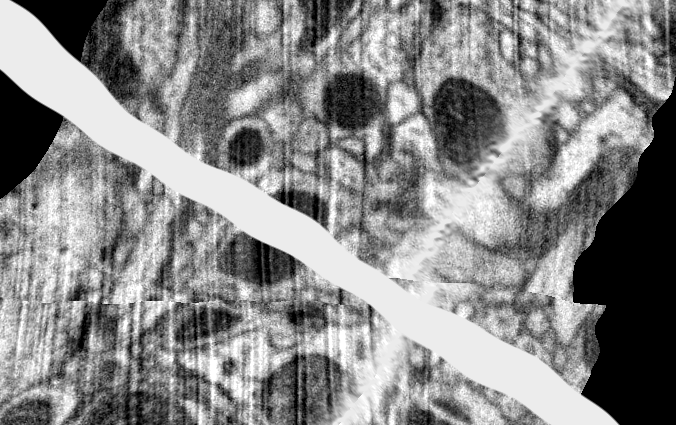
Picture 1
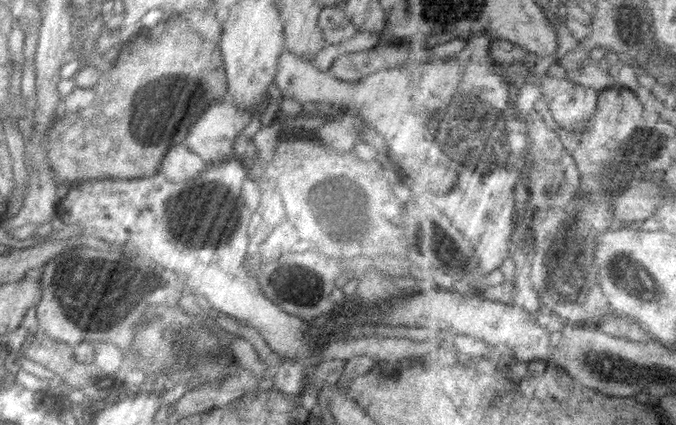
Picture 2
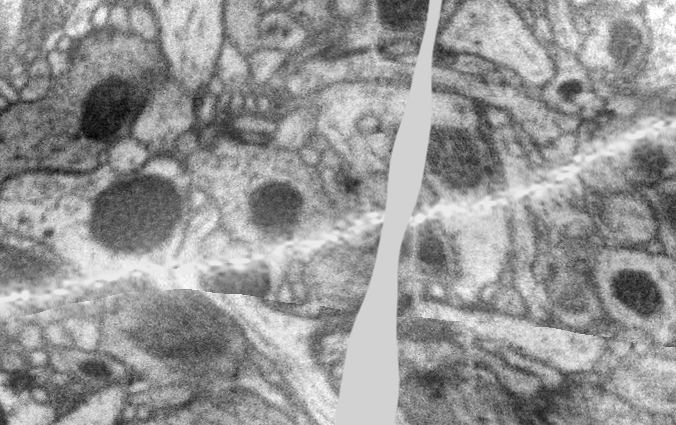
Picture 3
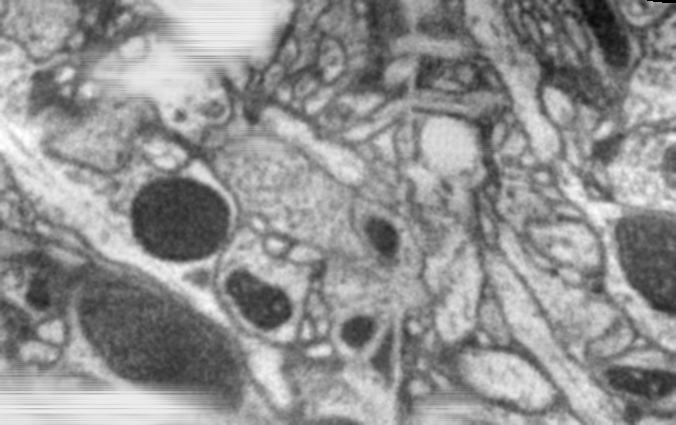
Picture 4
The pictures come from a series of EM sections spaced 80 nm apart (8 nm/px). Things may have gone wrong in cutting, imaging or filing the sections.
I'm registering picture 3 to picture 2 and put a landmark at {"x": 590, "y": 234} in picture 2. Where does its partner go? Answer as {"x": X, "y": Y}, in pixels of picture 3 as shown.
{"x": 602, "y": 252}

